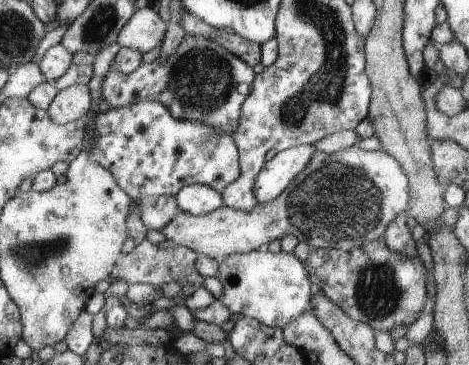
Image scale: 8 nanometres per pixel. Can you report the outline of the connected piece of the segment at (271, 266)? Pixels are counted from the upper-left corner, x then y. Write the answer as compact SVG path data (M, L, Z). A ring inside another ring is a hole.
M266 248L252 250L248 253L235 253L226 257L217 265L217 278L223 285L222 295L217 299L234 315L256 318L256 321L271 328L283 329L288 322L295 320L306 310L312 310L311 297L315 294L315 287L311 285L310 275L303 265L303 259L299 259L294 253L269 252Z

